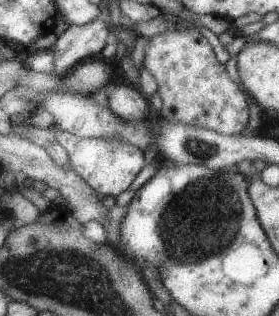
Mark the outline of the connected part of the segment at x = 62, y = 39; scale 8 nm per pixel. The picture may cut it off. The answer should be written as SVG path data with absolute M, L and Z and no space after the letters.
M102 16L84 25L68 25L54 41L57 57L52 74L64 75L80 61L96 57L104 47L107 34L106 21Z

